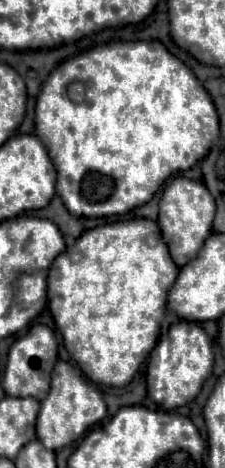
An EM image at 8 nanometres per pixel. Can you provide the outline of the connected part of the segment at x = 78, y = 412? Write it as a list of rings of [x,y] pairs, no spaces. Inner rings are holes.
[[[59,360],[55,364],[55,370],[51,372],[51,390],[41,402],[41,410],[37,416],[37,438],[49,450],[61,450],[71,442],[83,438],[93,424],[105,418],[105,414],[107,406],[97,386],[93,386],[79,368]]]

